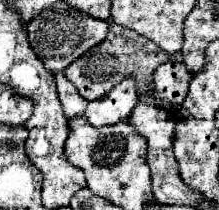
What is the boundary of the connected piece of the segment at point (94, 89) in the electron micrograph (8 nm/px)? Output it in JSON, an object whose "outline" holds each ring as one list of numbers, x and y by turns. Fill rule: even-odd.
{"outline":[[112,23,108,39,104,39,104,43,92,47,92,51,88,51,80,59,76,59,76,63,66,67,64,73,76,85,76,89,80,91,80,95,86,101,96,101,96,99,104,97,112,87,116,87,116,83,120,83,120,79,124,79,128,75,136,77,140,95,146,95,150,89,150,83,152,83,152,73,156,71,158,65,166,63,168,59,170,59,170,55,164,53,160,47,156,47,156,43,152,43,150,39,144,39,144,37,136,35,134,31]]}

